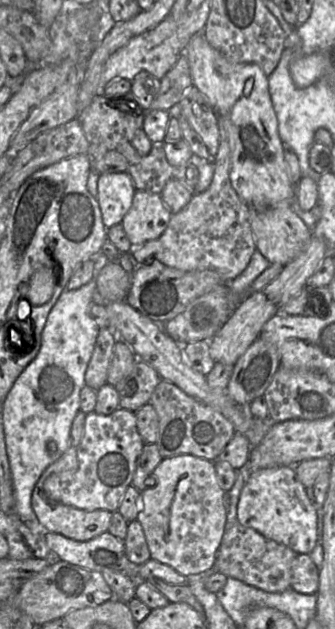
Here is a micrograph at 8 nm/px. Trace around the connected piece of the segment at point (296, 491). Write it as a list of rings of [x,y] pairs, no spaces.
[[[278,466],[249,472],[237,505],[237,521],[298,554],[309,554],[318,541],[317,506],[306,494],[293,466]]]

